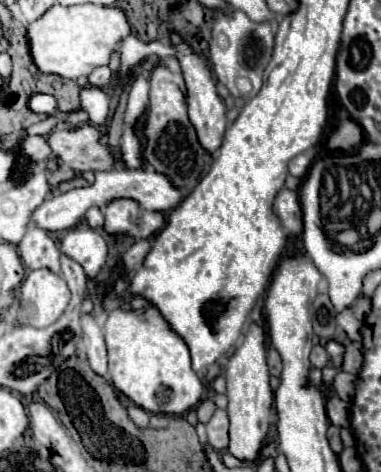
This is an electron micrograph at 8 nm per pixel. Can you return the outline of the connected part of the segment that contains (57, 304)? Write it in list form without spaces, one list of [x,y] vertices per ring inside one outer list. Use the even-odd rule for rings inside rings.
[[[30,271],[22,283],[22,297],[34,301],[32,311],[36,317],[18,317],[22,325],[30,327],[48,327],[64,313],[70,301],[70,289],[66,281],[50,271]]]

